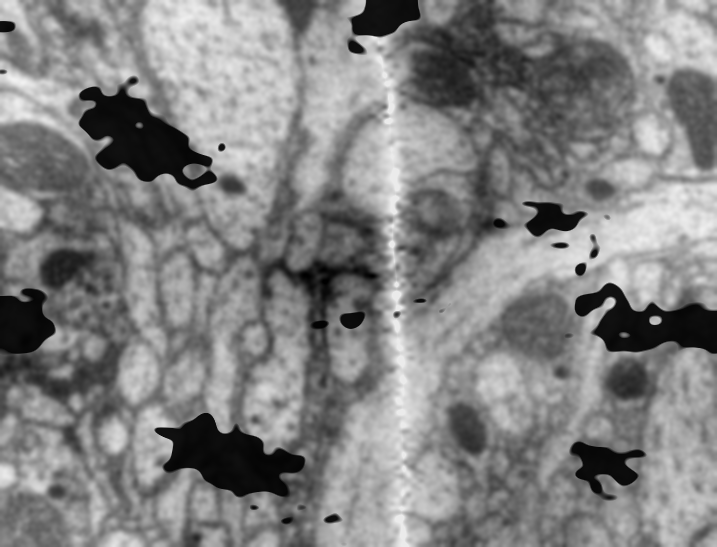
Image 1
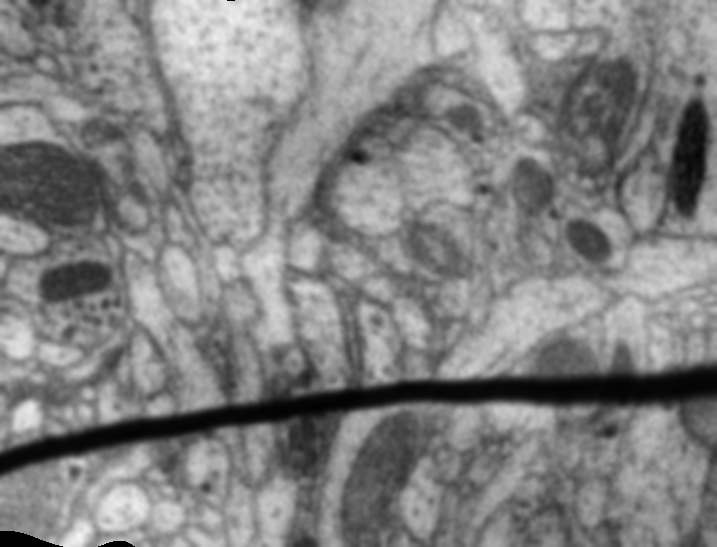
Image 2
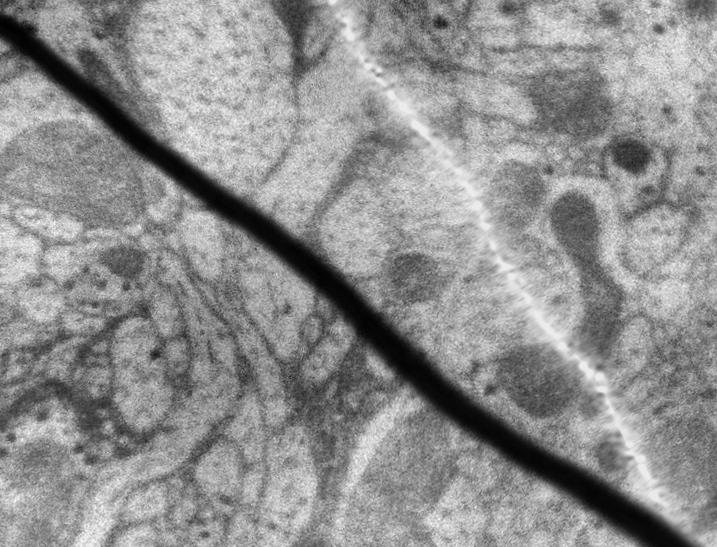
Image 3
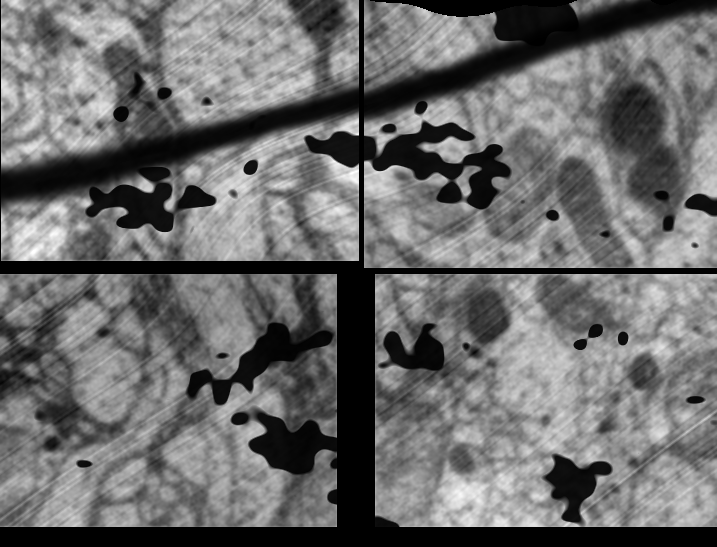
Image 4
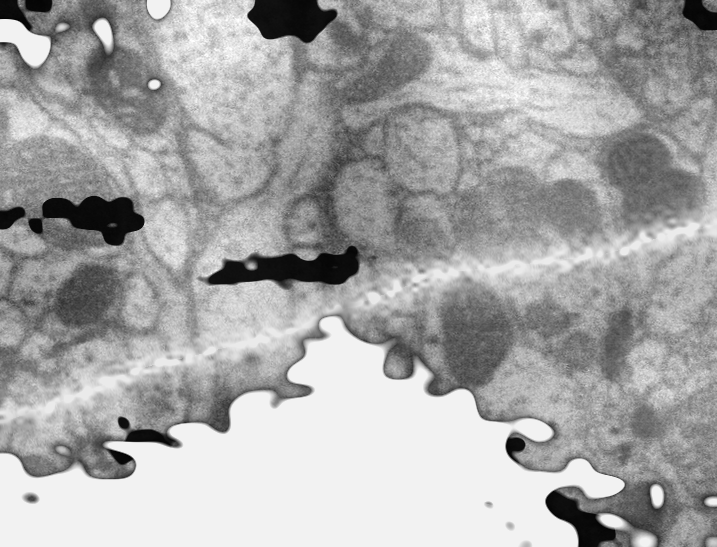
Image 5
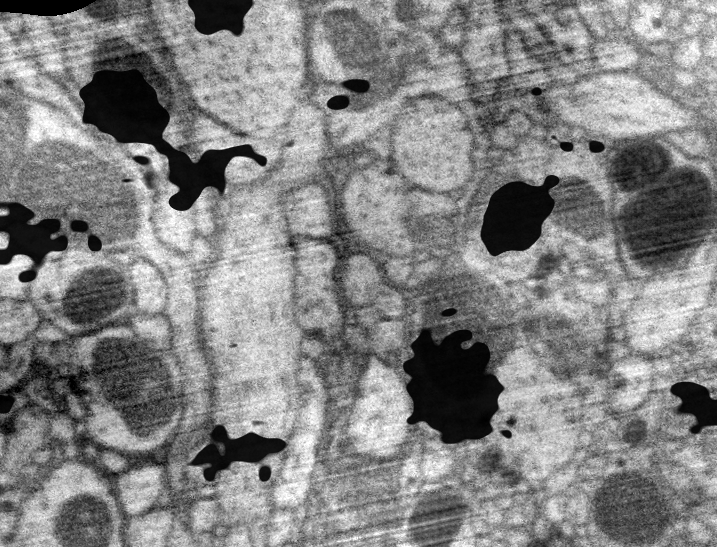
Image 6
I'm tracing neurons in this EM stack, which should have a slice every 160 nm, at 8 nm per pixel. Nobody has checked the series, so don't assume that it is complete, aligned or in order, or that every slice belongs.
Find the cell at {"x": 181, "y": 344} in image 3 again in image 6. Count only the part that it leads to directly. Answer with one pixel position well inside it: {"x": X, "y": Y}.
{"x": 155, "y": 331}

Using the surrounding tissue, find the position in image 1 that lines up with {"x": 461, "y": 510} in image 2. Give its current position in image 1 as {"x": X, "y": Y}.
{"x": 488, "y": 520}

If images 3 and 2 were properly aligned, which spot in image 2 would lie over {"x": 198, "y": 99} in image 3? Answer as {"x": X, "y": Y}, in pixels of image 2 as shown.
{"x": 210, "y": 59}

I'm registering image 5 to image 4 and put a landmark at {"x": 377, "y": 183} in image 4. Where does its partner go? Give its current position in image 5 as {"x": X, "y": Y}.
{"x": 373, "y": 225}

